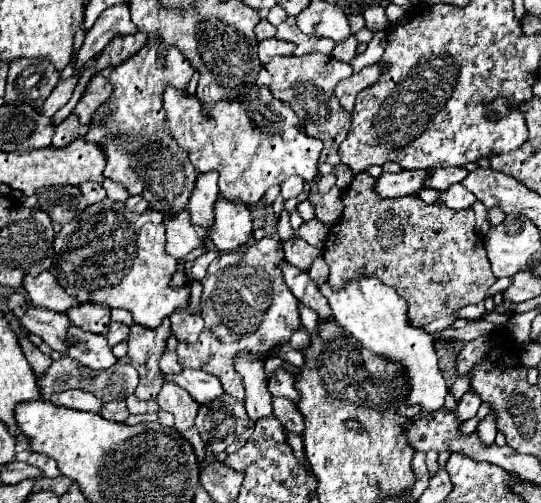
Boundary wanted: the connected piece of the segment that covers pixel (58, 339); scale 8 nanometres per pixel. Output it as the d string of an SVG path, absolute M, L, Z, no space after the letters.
M31 306L21 318L21 328L25 328L29 334L37 334L43 338L43 342L47 342L53 350L57 352L65 352L67 344L65 344L65 330L69 326L69 320L65 314L59 312L51 312L47 308L35 308Z

